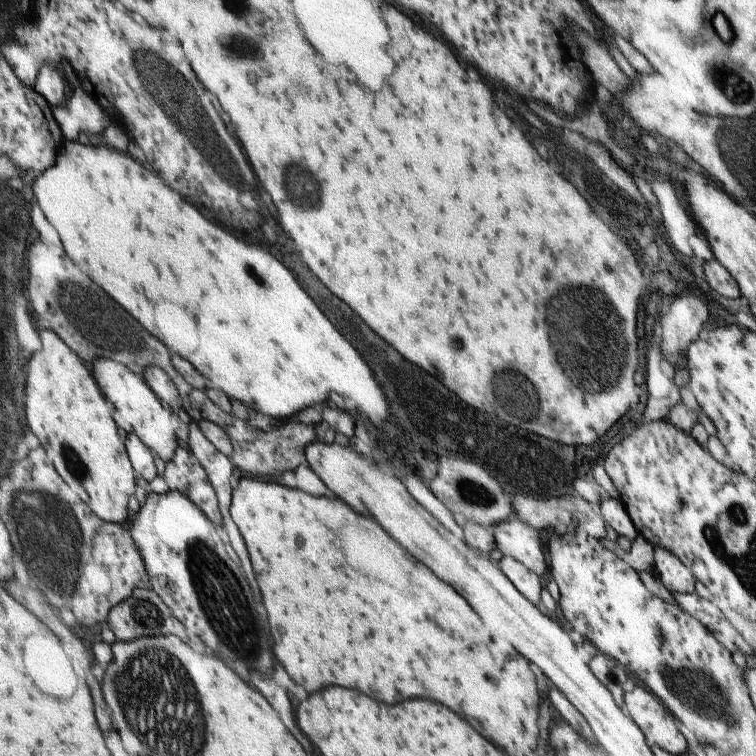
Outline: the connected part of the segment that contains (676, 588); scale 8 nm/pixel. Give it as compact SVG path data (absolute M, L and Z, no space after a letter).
M655 546L654 553L654 574L660 578L664 586L671 593L689 594L696 593L694 590L695 576L692 576L689 567L669 550Z

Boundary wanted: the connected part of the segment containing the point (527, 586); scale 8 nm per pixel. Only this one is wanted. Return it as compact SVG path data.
M502 557L498 565L500 570L503 570L504 574L510 579L510 582L514 582L514 586L518 586L518 590L530 602L537 605L541 601L540 592L542 587L539 576L535 572L532 572L512 557Z

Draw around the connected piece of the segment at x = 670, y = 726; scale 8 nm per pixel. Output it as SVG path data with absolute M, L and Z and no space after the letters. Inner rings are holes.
M634 682L624 697L629 717L644 731L651 748L659 746L673 755L685 754L689 746L688 739L678 730L676 718L656 696L652 696L652 692Z

